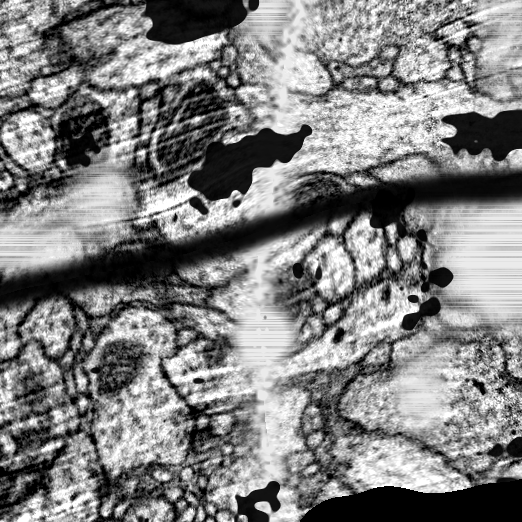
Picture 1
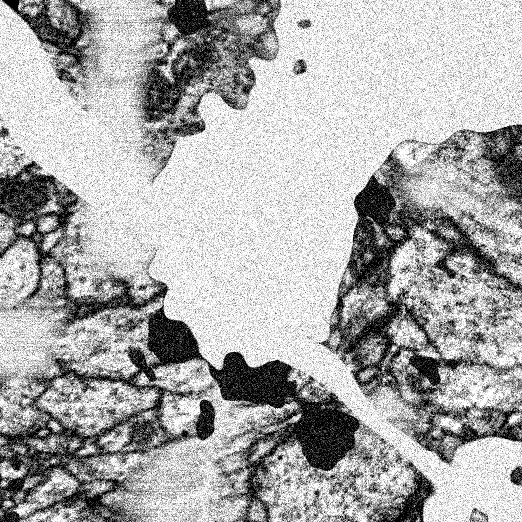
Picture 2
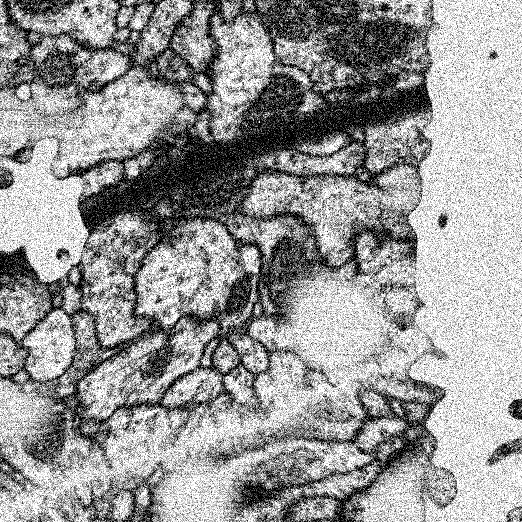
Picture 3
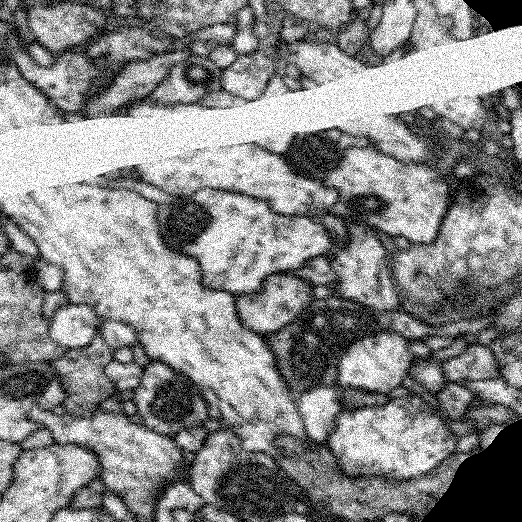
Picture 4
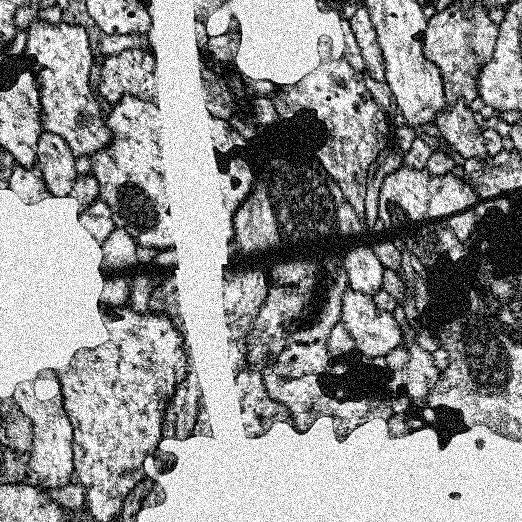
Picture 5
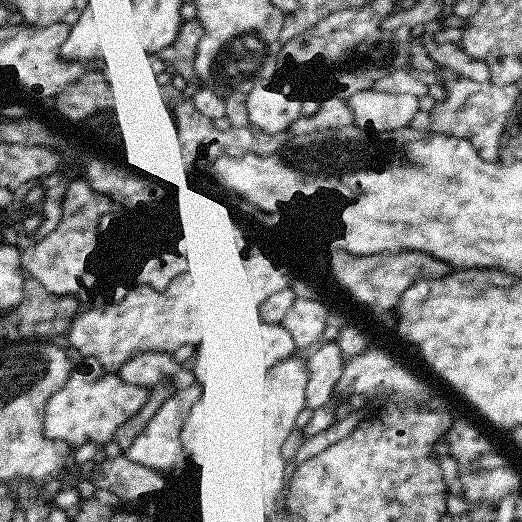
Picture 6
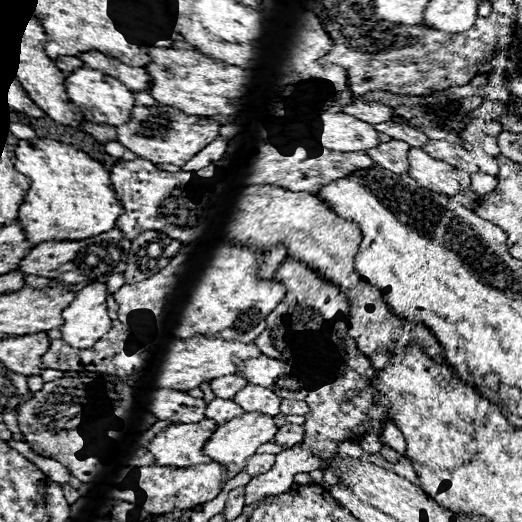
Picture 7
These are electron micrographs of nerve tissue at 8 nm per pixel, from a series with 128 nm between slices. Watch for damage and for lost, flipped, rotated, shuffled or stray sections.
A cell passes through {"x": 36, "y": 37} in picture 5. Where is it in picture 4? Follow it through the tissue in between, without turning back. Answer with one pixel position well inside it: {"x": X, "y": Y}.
{"x": 188, "y": 165}

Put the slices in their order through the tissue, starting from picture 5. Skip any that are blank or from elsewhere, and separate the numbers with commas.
5, 3, 2, 7, 6, 1, 4

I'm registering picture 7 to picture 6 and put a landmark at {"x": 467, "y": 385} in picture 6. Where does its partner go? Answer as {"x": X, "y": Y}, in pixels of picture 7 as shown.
{"x": 457, "y": 502}

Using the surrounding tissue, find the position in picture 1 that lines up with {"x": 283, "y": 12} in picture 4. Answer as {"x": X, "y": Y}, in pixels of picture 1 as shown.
{"x": 405, "y": 336}

